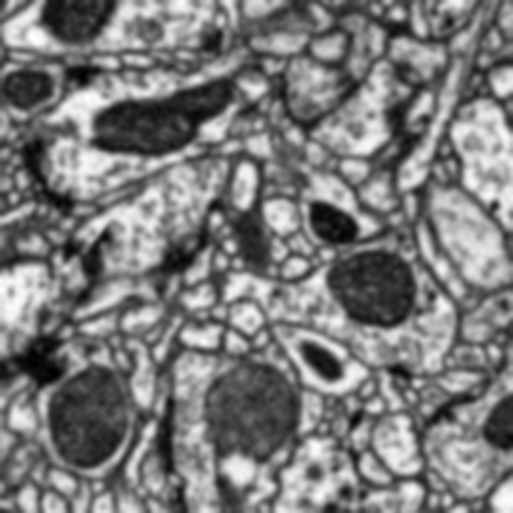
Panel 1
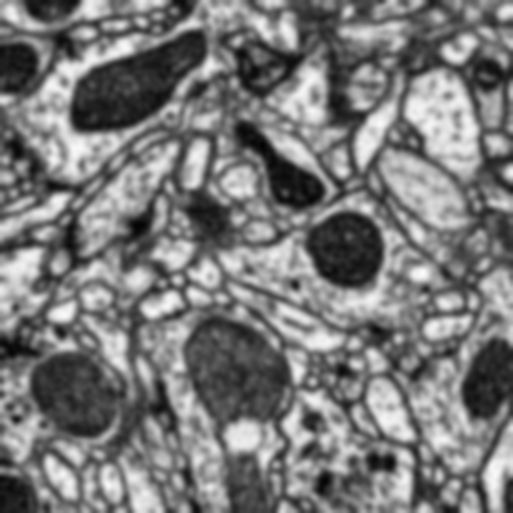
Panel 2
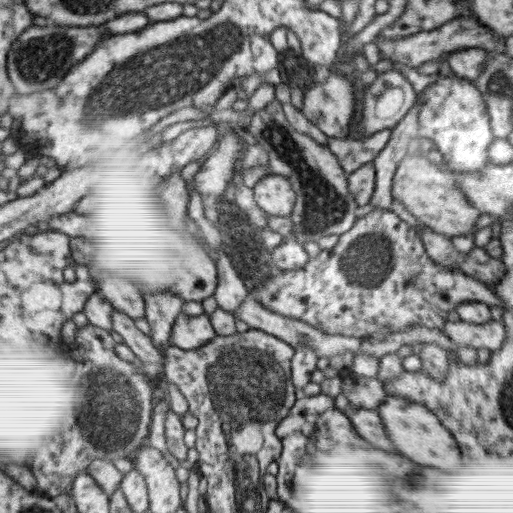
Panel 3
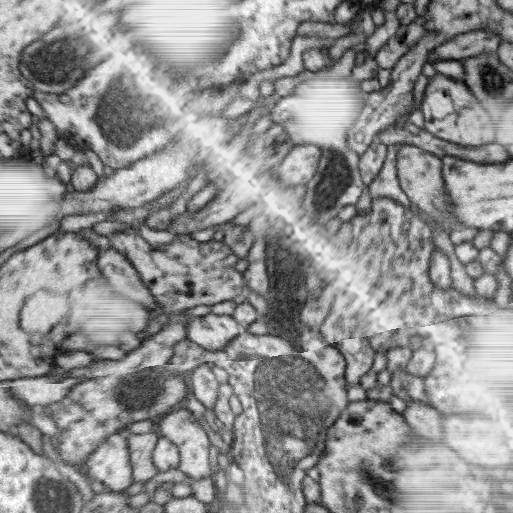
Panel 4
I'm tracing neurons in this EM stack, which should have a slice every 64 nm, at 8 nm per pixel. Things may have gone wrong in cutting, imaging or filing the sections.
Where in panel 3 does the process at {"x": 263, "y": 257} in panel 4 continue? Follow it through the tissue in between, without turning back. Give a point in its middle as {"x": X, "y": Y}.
{"x": 231, "y": 293}

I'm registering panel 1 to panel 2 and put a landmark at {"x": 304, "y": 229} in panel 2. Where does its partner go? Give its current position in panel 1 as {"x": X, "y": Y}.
{"x": 336, "y": 265}

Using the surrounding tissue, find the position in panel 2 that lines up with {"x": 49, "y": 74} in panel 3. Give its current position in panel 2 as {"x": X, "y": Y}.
{"x": 21, "y": 84}

